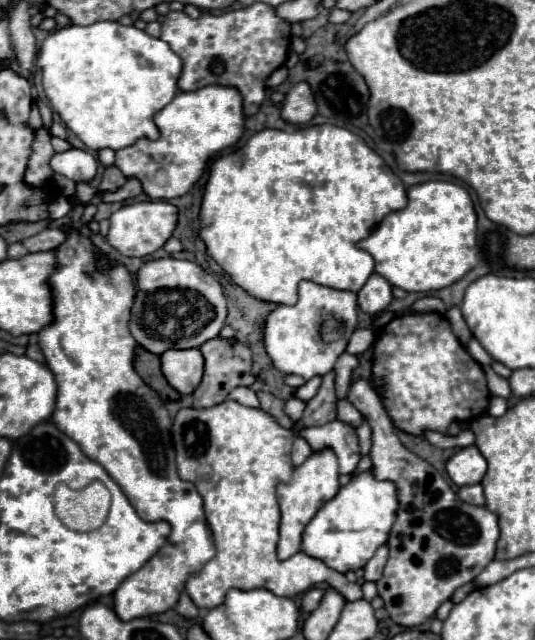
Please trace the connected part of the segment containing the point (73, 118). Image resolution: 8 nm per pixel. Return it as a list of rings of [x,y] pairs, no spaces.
[[[100,21],[92,25],[68,25],[52,31],[38,53],[36,65],[42,71],[42,87],[50,101],[52,111],[60,115],[66,127],[88,149],[124,149],[134,141],[148,137],[158,139],[160,131],[154,123],[154,115],[166,107],[178,93],[178,77],[182,71],[182,59],[162,41],[136,27],[124,27],[116,21]]]

